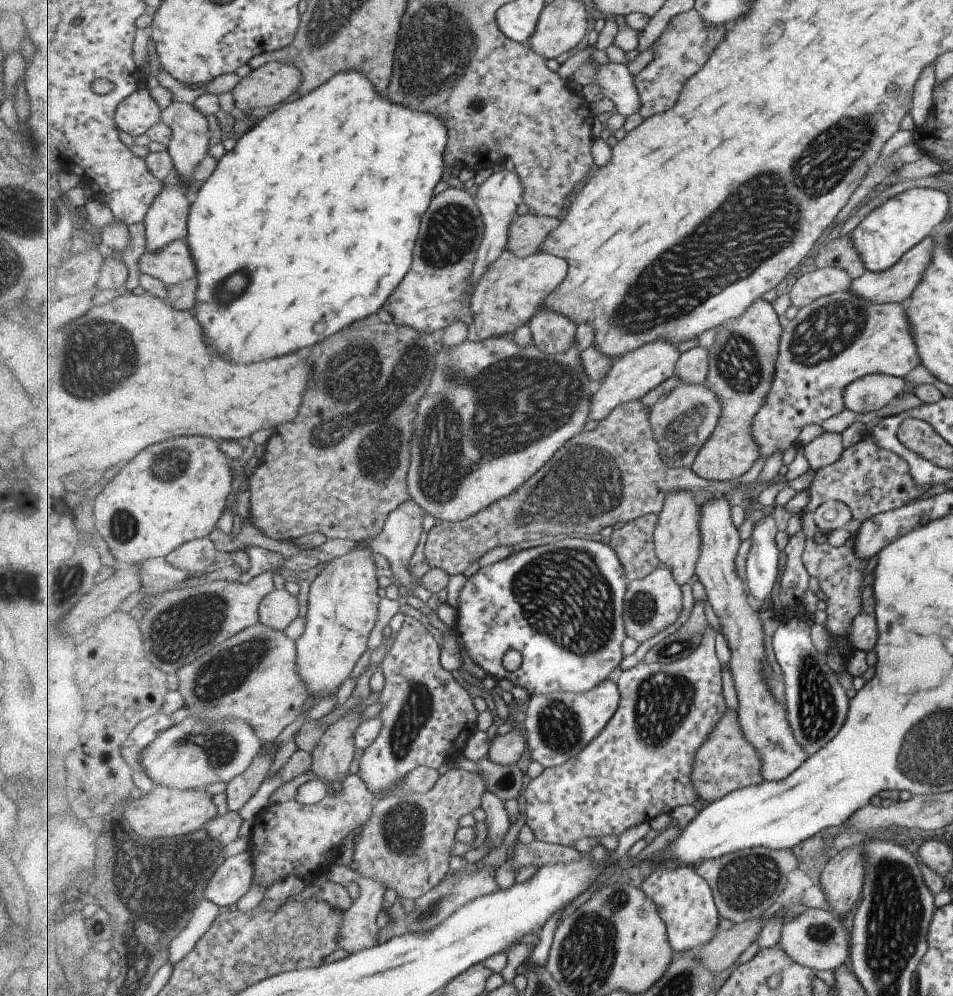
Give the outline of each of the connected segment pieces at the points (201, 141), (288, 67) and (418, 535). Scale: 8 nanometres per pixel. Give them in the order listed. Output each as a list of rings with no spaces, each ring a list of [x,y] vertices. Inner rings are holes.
[[[186,102],[172,103],[164,110],[163,120],[173,130],[169,151],[173,156],[178,176],[194,186],[196,180],[192,176],[198,164],[210,152],[210,122],[194,103]]]
[[[272,61],[254,68],[250,76],[238,83],[232,94],[238,108],[253,110],[286,102],[303,82],[304,73],[297,65]]]
[[[414,497],[402,503],[393,514],[389,516],[389,522],[386,523],[384,530],[375,536],[373,541],[369,542],[369,548],[376,553],[379,552],[390,560],[394,575],[398,576],[402,584],[412,591],[412,595],[418,597],[424,603],[432,598],[432,591],[422,581],[418,581],[411,574],[411,560],[416,554],[420,541],[424,536],[424,520],[428,516],[428,511]]]

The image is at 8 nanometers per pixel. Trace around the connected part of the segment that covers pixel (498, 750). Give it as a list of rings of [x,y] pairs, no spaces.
[[[518,728],[497,736],[491,743],[488,757],[501,765],[516,765],[529,750],[529,738]]]

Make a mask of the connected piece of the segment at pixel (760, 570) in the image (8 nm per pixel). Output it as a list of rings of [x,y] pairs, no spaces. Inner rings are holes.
[[[767,514],[755,524],[750,537],[752,550],[748,555],[746,583],[757,605],[766,602],[770,596],[773,600],[773,592],[780,589],[784,568],[780,568],[783,550],[776,540],[778,532],[776,519]]]

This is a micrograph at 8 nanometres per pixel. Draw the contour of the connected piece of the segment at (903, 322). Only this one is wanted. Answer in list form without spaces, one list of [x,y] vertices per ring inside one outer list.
[[[850,290],[836,291],[817,298],[801,308],[798,316],[785,326],[781,355],[777,362],[777,376],[773,380],[773,388],[765,400],[764,408],[758,411],[756,426],[753,428],[753,435],[761,448],[761,456],[768,459],[777,452],[786,452],[792,446],[798,446],[798,438],[808,424],[821,425],[826,418],[840,414],[846,409],[845,388],[855,380],[874,373],[905,377],[919,364],[921,360],[904,304],[873,303],[856,296]]]

